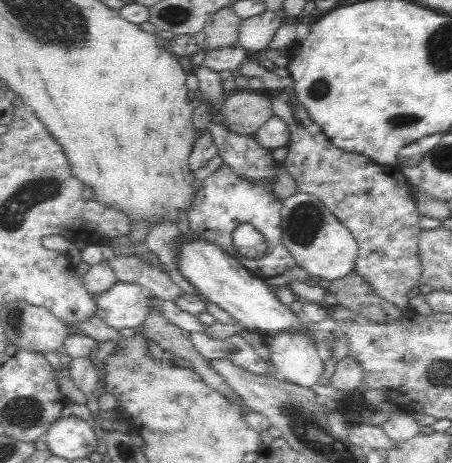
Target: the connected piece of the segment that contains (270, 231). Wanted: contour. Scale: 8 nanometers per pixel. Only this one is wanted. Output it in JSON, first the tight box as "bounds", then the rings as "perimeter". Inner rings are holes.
{"bounds":[187,164,296,279],"perimeter":[[[224,164],[215,174],[199,182],[194,205],[187,214],[189,228],[194,235],[203,238],[203,241],[213,243],[227,254],[235,256],[254,276],[260,279],[271,278],[291,270],[296,265],[282,243],[281,207],[282,201],[275,197],[274,189],[269,183],[245,181],[234,174],[229,165]],[[242,224],[253,226],[264,236],[266,251],[259,260],[247,261],[238,254],[238,249],[232,243],[232,232]]]}

